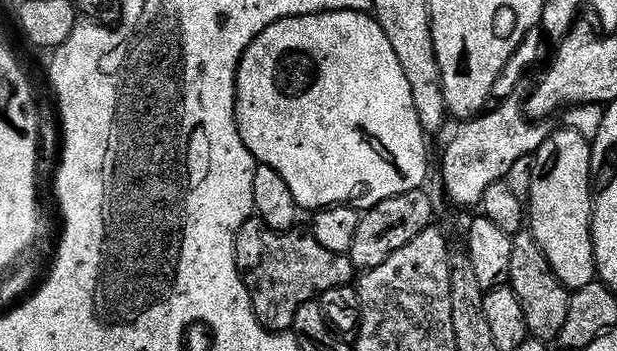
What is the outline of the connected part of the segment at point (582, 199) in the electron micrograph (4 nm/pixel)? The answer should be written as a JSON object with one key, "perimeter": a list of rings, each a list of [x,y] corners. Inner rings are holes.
{"perimeter":[[[562,127],[560,131],[561,132],[554,131],[550,134],[543,142],[543,146],[532,157],[533,177],[531,178],[531,194],[527,201],[527,224],[534,238],[539,242],[543,254],[547,254],[547,262],[551,262],[551,270],[555,274],[555,278],[559,278],[559,282],[563,282],[565,288],[576,290],[594,283],[595,277],[597,276],[597,259],[595,258],[595,250],[593,249],[593,201],[595,196],[591,191],[591,173],[589,171],[589,163],[593,157],[593,149],[590,141],[583,138],[583,134],[575,134],[575,130],[571,130],[567,127]]]}

